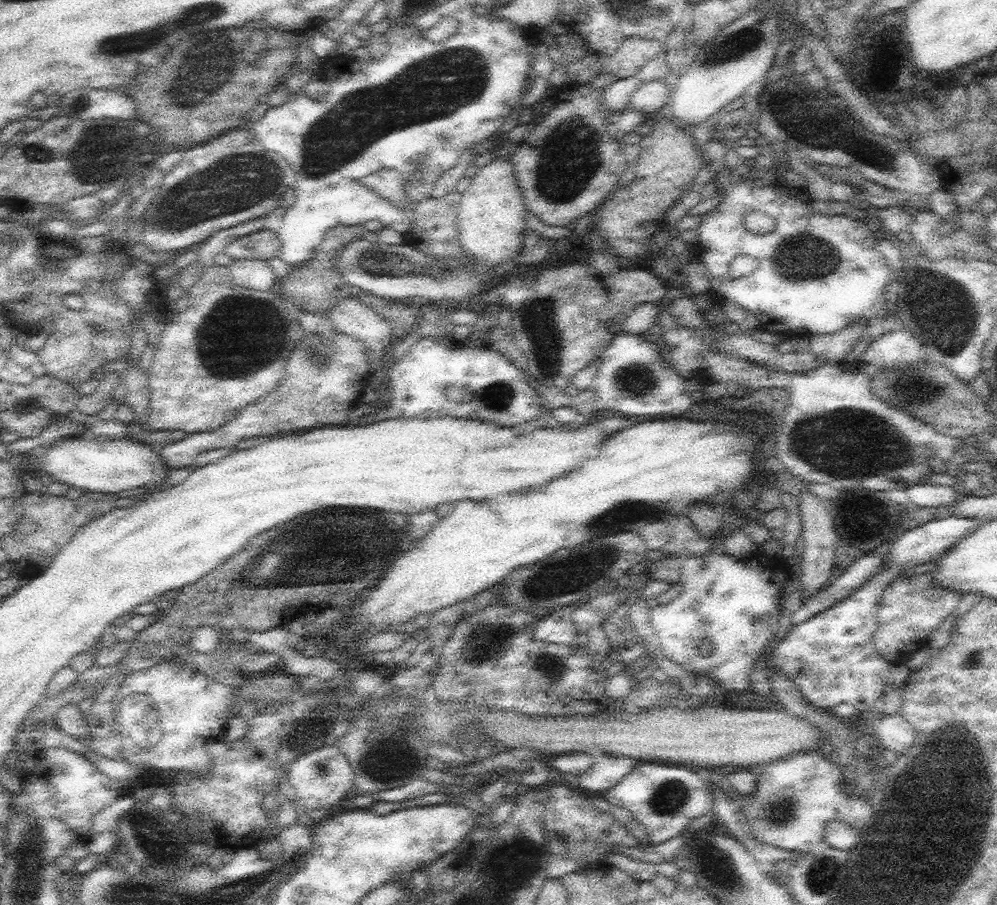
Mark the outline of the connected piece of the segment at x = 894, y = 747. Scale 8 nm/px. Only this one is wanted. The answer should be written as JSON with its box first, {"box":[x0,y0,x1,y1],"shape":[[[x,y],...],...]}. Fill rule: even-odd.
{"box":[873,712,915,754],"shape":[[[901,712],[893,716],[885,716],[873,726],[875,740],[883,744],[887,754],[903,754],[915,742],[915,730],[901,718]]]}

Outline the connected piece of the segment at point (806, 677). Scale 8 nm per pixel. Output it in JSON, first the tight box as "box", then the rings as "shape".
{"box":[767,514,981,716],"shape":[[[951,514],[947,518],[929,520],[923,526],[905,530],[905,534],[889,546],[885,566],[877,576],[873,576],[865,586],[861,586],[843,602],[837,602],[829,610],[819,612],[813,618],[793,626],[785,634],[785,638],[781,638],[771,648],[771,656],[767,662],[769,670],[783,672],[787,682],[795,684],[805,702],[813,708],[833,710],[839,704],[849,704],[859,712],[859,716],[865,716],[869,708],[881,698],[881,692],[891,686],[891,662],[877,654],[873,640],[879,628],[877,606],[883,590],[897,576],[903,576],[905,572],[909,574],[913,566],[939,560],[945,552],[957,546],[965,536],[973,534],[979,526],[981,522],[973,518],[959,518]]]}

